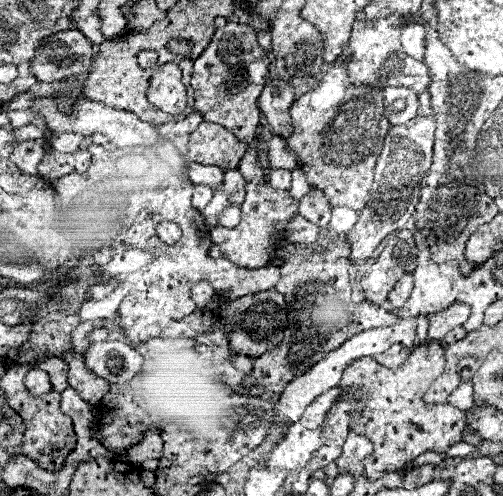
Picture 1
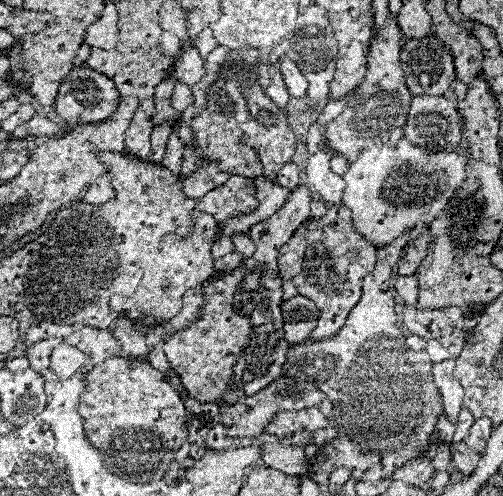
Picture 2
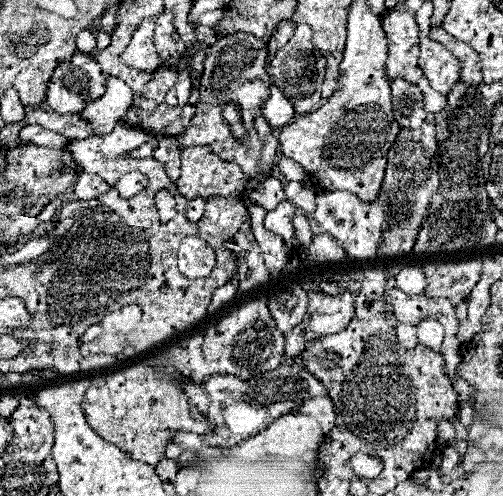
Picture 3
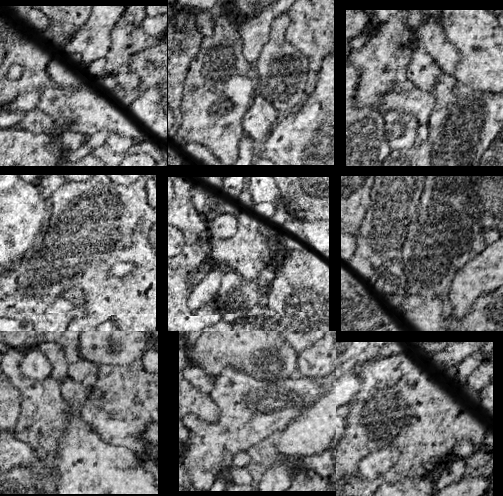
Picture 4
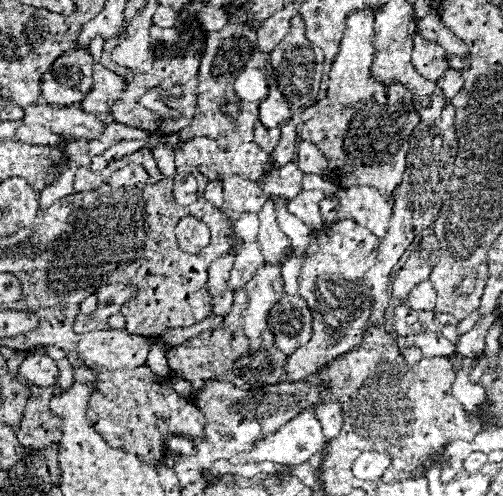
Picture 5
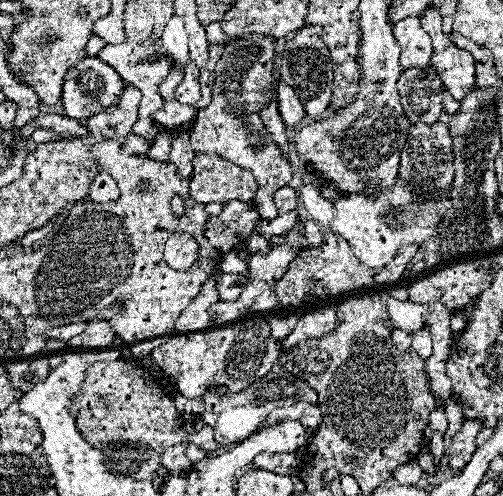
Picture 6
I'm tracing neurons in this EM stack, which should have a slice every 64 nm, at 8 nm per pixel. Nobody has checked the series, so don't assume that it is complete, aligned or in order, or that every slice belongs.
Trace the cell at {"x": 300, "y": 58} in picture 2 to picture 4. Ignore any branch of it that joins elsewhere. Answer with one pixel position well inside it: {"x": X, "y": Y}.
{"x": 282, "y": 70}

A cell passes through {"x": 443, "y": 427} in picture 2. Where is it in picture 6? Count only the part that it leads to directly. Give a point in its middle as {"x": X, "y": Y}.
{"x": 436, "y": 444}

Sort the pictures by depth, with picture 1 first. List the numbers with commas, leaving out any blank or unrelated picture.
1, 4, 5, 3, 6, 2

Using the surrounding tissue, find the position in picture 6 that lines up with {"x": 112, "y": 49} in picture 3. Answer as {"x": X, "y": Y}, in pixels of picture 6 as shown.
{"x": 123, "y": 48}

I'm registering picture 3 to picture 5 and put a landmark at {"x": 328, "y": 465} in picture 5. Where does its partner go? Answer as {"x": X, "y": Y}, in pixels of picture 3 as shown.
{"x": 325, "y": 461}

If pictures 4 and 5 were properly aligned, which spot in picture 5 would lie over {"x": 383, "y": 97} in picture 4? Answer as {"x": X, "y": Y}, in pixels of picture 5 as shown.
{"x": 384, "y": 82}

